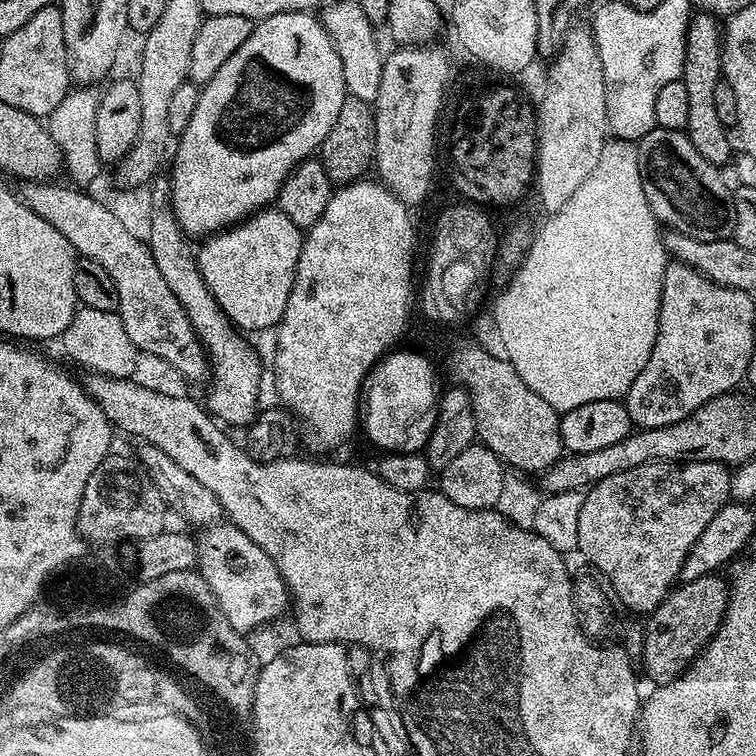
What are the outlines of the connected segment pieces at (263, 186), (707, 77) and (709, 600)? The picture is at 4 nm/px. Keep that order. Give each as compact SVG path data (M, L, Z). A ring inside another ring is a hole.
M283 12L274 14L259 21L253 27L250 38L222 62L218 74L210 78L207 84L200 88L198 106L190 118L190 126L179 133L174 144L174 155L172 160L172 172L170 171L170 183L172 185L172 199L170 207L172 213L178 218L182 230L189 237L208 238L218 232L223 232L253 216L271 205L280 195L280 187L286 182L288 175L294 171L302 161L309 159L313 154L319 153L324 144L326 134L330 134L330 126L338 119L338 110L342 110L342 102L348 96L348 87L342 74L342 58L338 58L338 50L334 50L334 42L330 42L330 34L326 34L324 23L312 12Z
M697 11L688 21L688 34L684 42L682 79L686 86L686 99L690 101L690 118L686 131L698 154L717 166L727 165L734 156L732 144L728 141L729 129L718 122L718 109L714 107L714 86L722 82L723 59L721 21L710 12Z
M713 574L694 578L694 582L683 582L673 587L664 601L647 617L644 627L644 659L642 672L653 680L653 685L659 686L676 680L691 666L693 660L703 652L704 647L712 641L712 635L720 628L728 609L729 581L723 580L723 575Z

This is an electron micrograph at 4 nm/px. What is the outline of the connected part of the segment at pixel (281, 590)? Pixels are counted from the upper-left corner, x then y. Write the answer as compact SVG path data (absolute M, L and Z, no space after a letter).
M231 522L209 524L201 532L204 533L196 540L198 571L209 584L214 600L218 604L224 605L223 610L231 617L233 624L239 625L240 628L261 629L279 621L284 607L287 609L290 604L288 585L285 584L282 574L276 568L276 563L266 554L266 550L262 550L262 546L250 542L250 538L246 538L244 531Z

